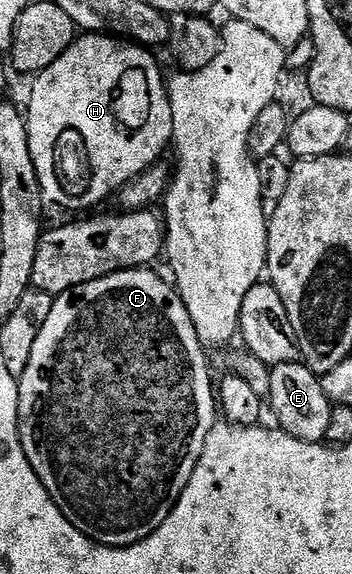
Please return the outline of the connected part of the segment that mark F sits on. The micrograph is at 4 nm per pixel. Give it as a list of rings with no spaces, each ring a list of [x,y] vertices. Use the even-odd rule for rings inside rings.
[[[151,267],[122,269],[120,273],[78,285],[68,293],[58,294],[53,303],[53,311],[49,311],[49,319],[45,319],[45,327],[41,327],[41,335],[37,335],[37,343],[33,343],[29,367],[25,367],[22,377],[18,378],[19,438],[37,479],[41,479],[45,491],[49,491],[53,503],[57,503],[65,519],[69,519],[77,531],[102,545],[132,545],[153,535],[153,531],[165,523],[181,491],[185,491],[185,483],[189,483],[201,459],[209,431],[214,429],[217,420],[217,393],[213,388],[213,377],[211,381],[207,357],[203,354],[206,353],[205,346],[199,342],[193,319],[189,319],[189,311],[179,290],[166,276],[158,277],[153,270]]]

